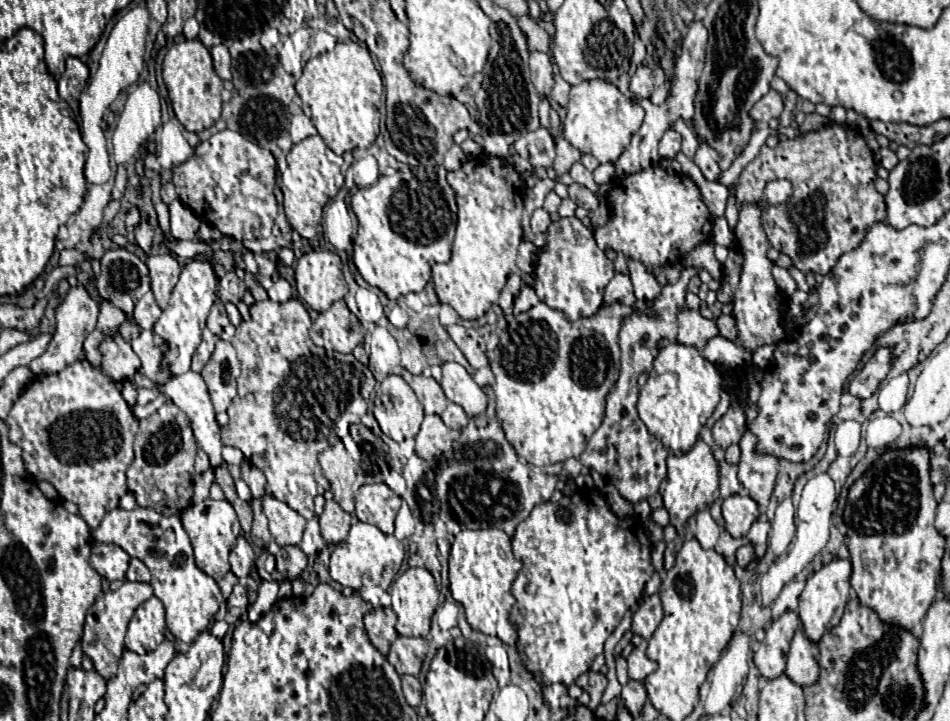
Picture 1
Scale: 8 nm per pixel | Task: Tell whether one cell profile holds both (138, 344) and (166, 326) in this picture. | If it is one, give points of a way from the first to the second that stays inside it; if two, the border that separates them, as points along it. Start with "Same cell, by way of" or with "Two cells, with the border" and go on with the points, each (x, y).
Two cells, with the border (153, 331), (155, 335), (160, 336), (165, 342), (162, 368), (166, 370), (169, 377)

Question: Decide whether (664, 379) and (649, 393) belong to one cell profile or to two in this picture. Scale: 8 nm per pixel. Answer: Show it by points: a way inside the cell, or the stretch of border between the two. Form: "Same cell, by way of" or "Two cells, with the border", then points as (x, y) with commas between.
Same cell, by way of (657, 387)

